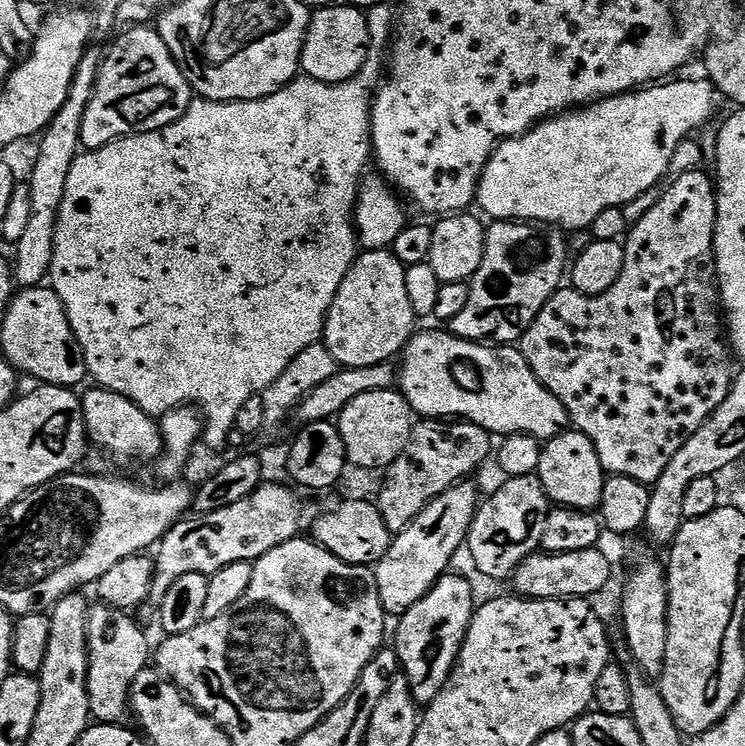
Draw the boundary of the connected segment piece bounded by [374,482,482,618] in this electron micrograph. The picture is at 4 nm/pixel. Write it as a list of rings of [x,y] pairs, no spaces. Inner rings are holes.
[[[472,482],[455,484],[446,494],[438,494],[418,518],[405,532],[395,533],[392,544],[386,554],[374,565],[378,598],[382,598],[382,606],[389,617],[405,616],[434,585],[441,576],[449,571],[456,551],[465,547],[468,531],[476,517],[476,509],[482,496],[476,493]]]

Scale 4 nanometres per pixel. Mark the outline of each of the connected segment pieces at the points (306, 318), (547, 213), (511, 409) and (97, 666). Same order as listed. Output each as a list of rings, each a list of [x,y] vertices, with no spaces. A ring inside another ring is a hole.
[[[377,2],[374,7],[367,9],[366,15],[368,18],[371,51],[368,53],[368,60],[362,66],[362,70],[354,78],[347,80],[345,84],[327,84],[321,80],[297,78],[290,81],[282,90],[257,100],[205,100],[196,98],[193,99],[192,105],[188,107],[187,114],[178,122],[174,122],[162,130],[143,132],[137,136],[124,136],[122,139],[110,142],[101,148],[81,151],[74,162],[74,166],[70,166],[70,178],[66,180],[66,194],[62,198],[62,206],[56,223],[56,241],[54,242],[50,287],[55,292],[60,293],[62,306],[66,306],[66,314],[70,318],[70,326],[76,331],[76,337],[82,346],[82,354],[86,358],[89,377],[99,387],[109,388],[126,398],[130,398],[130,402],[134,402],[142,410],[146,410],[146,414],[150,414],[153,418],[162,418],[167,412],[171,412],[173,408],[195,406],[202,413],[204,421],[203,443],[205,445],[208,443],[216,452],[225,451],[228,448],[228,439],[235,429],[238,410],[242,410],[242,406],[246,406],[246,402],[250,402],[250,398],[263,394],[275,382],[278,374],[282,374],[290,366],[290,362],[294,362],[294,358],[298,358],[298,354],[302,354],[302,350],[321,343],[324,335],[324,319],[328,317],[328,311],[334,302],[334,294],[338,294],[338,286],[342,286],[342,278],[346,278],[346,274],[352,268],[352,263],[356,261],[358,255],[358,233],[354,219],[356,215],[356,198],[360,195],[360,185],[366,176],[364,171],[368,168],[368,160],[370,164],[374,156],[372,146],[372,103],[374,101],[374,93],[382,80],[382,64],[380,68],[380,56],[376,52],[382,51],[383,48],[385,51],[394,36],[394,12],[392,16],[391,10],[384,5],[384,2]]]
[[[707,78],[701,80],[676,80],[671,82],[660,82],[655,86],[645,87],[643,90],[635,92],[623,92],[621,96],[607,96],[605,100],[597,100],[594,104],[581,107],[579,110],[569,110],[561,115],[540,121],[536,127],[525,132],[522,136],[513,136],[511,140],[505,140],[493,152],[488,165],[484,167],[484,173],[480,179],[478,189],[478,208],[485,217],[491,218],[496,222],[535,222],[540,226],[551,226],[561,230],[591,229],[594,218],[602,214],[602,210],[611,208],[623,208],[625,204],[634,202],[642,194],[653,191],[657,187],[656,183],[660,179],[668,176],[670,158],[674,158],[674,150],[683,140],[689,139],[699,128],[704,128],[712,120],[712,115],[716,112],[716,100],[718,93],[712,86],[712,81]]]
[[[417,331],[405,346],[398,364],[398,388],[408,399],[413,413],[420,418],[459,418],[461,421],[482,426],[497,437],[526,434],[535,440],[547,442],[569,427],[566,406],[542,386],[532,373],[526,358],[516,346],[489,346],[484,342],[460,340],[451,331]]]
[[[93,607],[88,614],[88,697],[91,719],[101,724],[123,725],[130,716],[134,678],[150,664],[148,636],[136,625],[135,615],[123,608]]]

